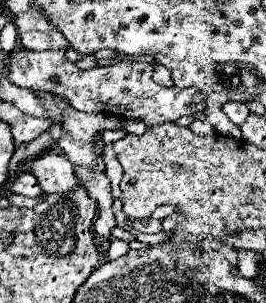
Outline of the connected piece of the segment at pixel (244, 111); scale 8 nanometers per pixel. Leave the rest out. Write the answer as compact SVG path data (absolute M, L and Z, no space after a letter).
M226 102L226 104L222 106L222 112L224 112L236 126L240 126L240 124L246 120L246 116L250 114L248 108L246 108L246 104L242 104L242 102Z

